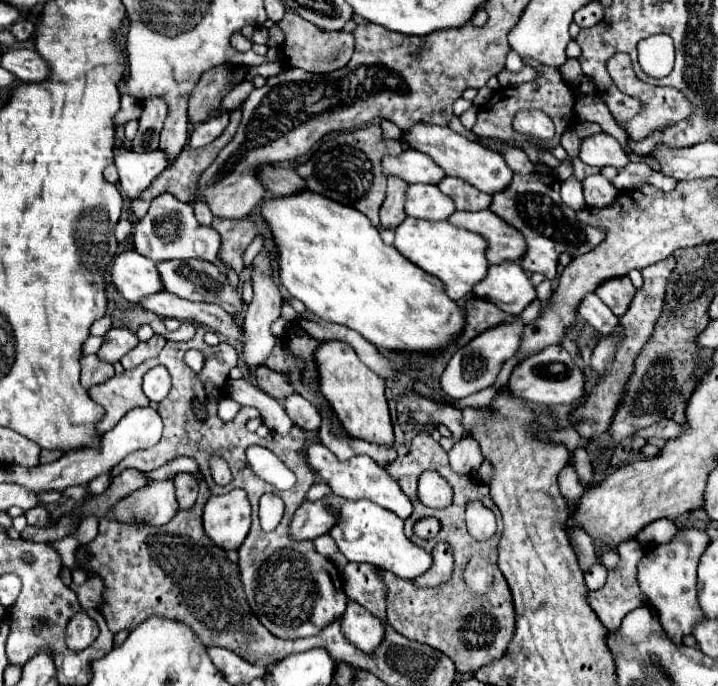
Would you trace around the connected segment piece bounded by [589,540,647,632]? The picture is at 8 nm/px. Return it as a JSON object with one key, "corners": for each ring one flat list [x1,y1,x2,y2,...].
{"corners":[[633,540,633,542,620,544,618,552,620,555,619,564,615,568,607,570,607,584,601,590,597,590,597,592,589,592,591,608,595,610,595,614,599,616,599,620,603,622,603,626,609,632,613,632,613,630,617,630,617,626,621,626,621,620,625,618,627,612,647,604,647,598,645,598,645,594,641,592,641,588,637,584,637,564,643,558,645,548,637,540]]}

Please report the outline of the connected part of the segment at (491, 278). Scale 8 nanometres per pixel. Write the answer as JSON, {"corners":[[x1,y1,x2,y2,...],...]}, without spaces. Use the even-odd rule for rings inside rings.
{"corners":[[515,262,491,266,485,282,479,282,477,290,473,292,475,296,493,302,511,316,519,316,537,298,529,276]]}

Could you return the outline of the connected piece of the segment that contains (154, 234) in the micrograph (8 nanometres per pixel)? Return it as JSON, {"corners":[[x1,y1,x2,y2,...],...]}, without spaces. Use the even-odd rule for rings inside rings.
{"corners":[[161,194,151,202,151,208,145,218,141,218,133,228,133,246,135,250,155,262,161,260,189,260,201,258,215,262,221,246,221,238,213,226,203,226,197,222,191,204,183,204,171,194]]}

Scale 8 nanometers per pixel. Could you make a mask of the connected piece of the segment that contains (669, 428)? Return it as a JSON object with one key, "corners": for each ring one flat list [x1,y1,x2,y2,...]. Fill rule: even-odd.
{"corners":[[663,420,663,422,653,424,651,428,643,428,643,430,639,430,637,436,645,438,645,440,647,440,647,438,653,438,653,436,671,440,671,438,677,438,677,436,683,432,683,428,685,428,685,426,681,426,681,424,673,422,673,420]]}

